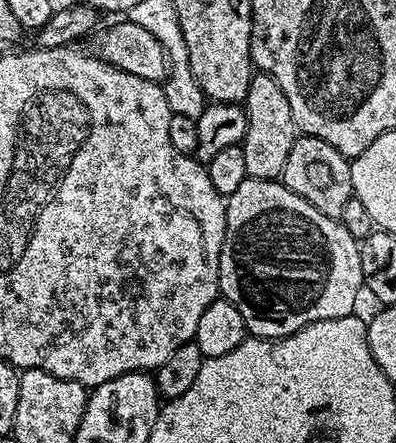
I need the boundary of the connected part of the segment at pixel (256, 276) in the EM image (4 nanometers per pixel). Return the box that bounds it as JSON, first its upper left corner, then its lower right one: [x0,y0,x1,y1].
[220,179,365,339]

